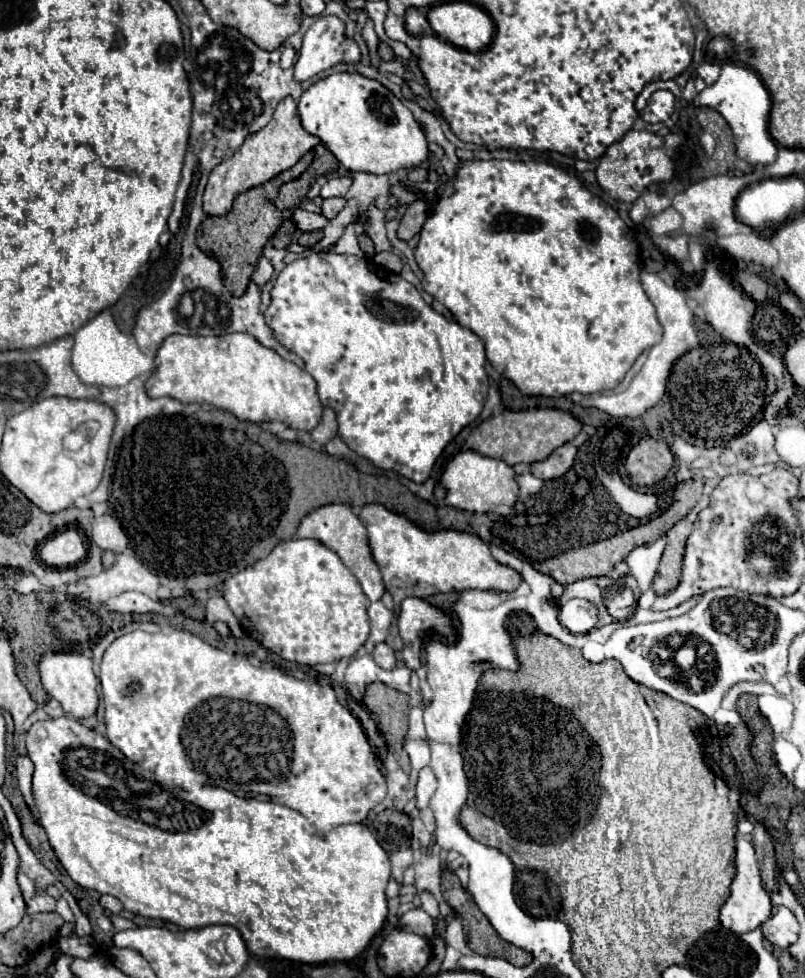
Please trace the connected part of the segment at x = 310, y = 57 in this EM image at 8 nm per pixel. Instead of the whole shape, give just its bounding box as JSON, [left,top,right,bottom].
[295,16,361,82]

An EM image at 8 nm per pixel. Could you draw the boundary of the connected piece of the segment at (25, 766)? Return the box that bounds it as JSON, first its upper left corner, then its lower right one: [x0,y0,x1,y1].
[15,756,37,818]

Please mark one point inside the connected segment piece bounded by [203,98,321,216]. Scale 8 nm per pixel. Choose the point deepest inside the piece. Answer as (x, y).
(282, 142)

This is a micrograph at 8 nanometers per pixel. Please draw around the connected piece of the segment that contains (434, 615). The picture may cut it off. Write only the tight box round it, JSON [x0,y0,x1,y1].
[399,598,453,670]

